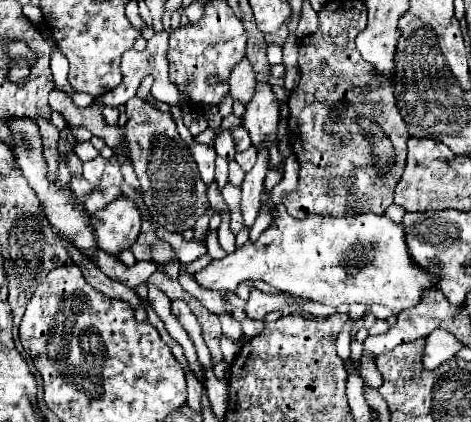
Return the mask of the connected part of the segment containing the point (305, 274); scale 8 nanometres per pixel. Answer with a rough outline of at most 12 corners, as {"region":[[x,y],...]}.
{"region":[[285,212],[195,274],[209,290],[263,280],[327,306],[415,306],[437,282],[401,224]]}

